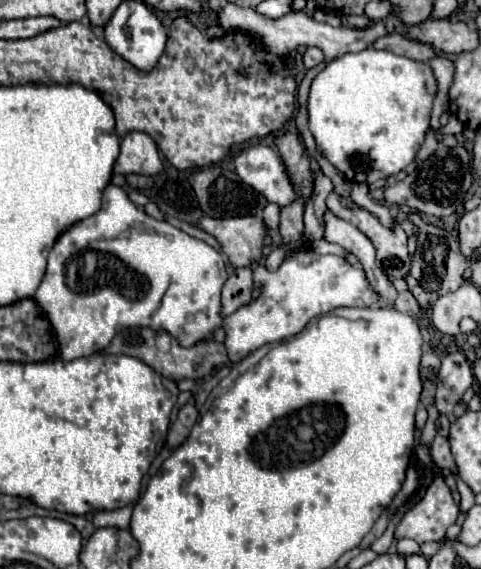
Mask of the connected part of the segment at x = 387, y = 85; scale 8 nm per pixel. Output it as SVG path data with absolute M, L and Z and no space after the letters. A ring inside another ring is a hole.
M368 48L362 52L348 52L334 58L326 68L314 78L310 96L308 96L308 114L310 114L310 132L316 138L318 150L350 180L372 184L384 180L390 174L404 170L424 140L426 130L430 128L430 110L432 98L436 94L436 78L430 64L408 60L396 56L388 50Z

